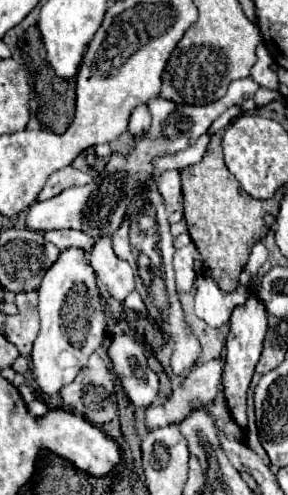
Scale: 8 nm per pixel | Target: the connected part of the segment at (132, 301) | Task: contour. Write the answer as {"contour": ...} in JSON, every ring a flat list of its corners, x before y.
{"contour":[[132,291,132,293,126,297,124,307,130,309,130,311,136,311,136,313,144,313,144,311,146,311,146,307,144,307,144,303,142,303,142,297,140,297,136,291]]}

